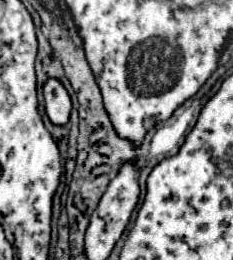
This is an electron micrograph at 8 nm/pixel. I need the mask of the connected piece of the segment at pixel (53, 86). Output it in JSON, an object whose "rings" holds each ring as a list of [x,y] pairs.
{"rings":[[[48,79],[44,85],[46,115],[54,125],[66,125],[72,113],[72,101],[64,85],[56,79]]]}

